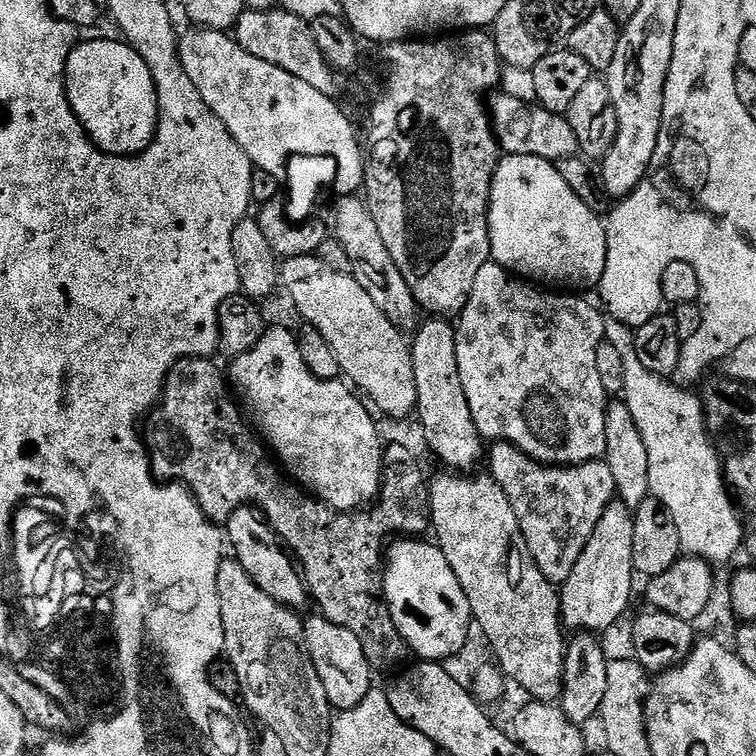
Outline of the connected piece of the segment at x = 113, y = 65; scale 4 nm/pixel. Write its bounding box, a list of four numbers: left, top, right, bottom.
[64,39,160,156]

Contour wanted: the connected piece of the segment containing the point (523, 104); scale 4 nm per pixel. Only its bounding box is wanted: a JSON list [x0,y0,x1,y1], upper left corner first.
[490,90,580,162]

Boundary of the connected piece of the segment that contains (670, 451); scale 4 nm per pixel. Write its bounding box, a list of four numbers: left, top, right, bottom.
[604,319,738,557]

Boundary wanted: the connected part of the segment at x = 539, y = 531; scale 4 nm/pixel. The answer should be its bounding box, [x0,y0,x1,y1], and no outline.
[486,442,617,584]

